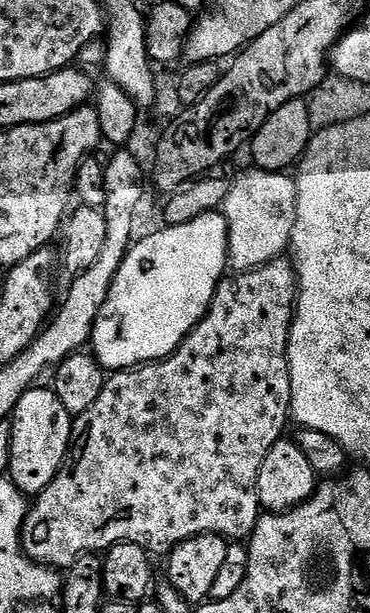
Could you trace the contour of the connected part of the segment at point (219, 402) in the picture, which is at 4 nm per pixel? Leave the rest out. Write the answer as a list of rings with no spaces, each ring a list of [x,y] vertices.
[[[279,258],[259,268],[253,268],[251,272],[239,272],[227,275],[218,284],[218,289],[212,298],[210,308],[204,314],[202,321],[186,335],[184,342],[175,352],[164,360],[151,360],[149,364],[144,364],[137,368],[115,371],[107,379],[104,390],[100,390],[100,398],[96,398],[96,402],[92,406],[88,406],[88,410],[84,410],[84,414],[80,414],[74,420],[74,429],[70,432],[70,451],[66,454],[66,461],[62,463],[62,471],[56,474],[56,478],[52,478],[50,485],[39,496],[33,497],[32,503],[29,505],[26,521],[22,527],[22,550],[26,553],[26,556],[32,558],[37,564],[49,564],[52,568],[65,570],[72,566],[72,562],[76,562],[76,558],[80,558],[86,552],[102,554],[117,544],[135,544],[151,554],[157,554],[157,552],[169,554],[180,542],[184,542],[188,538],[196,538],[197,536],[225,536],[227,541],[230,542],[242,542],[251,536],[260,515],[260,505],[258,502],[258,475],[260,474],[260,466],[264,466],[264,458],[268,458],[268,450],[272,450],[272,446],[276,446],[276,442],[283,439],[285,432],[282,431],[286,428],[286,420],[288,424],[288,421],[291,419],[292,374],[290,373],[290,327],[294,321],[294,310],[297,303],[298,273],[295,272],[293,263],[289,259]]]

